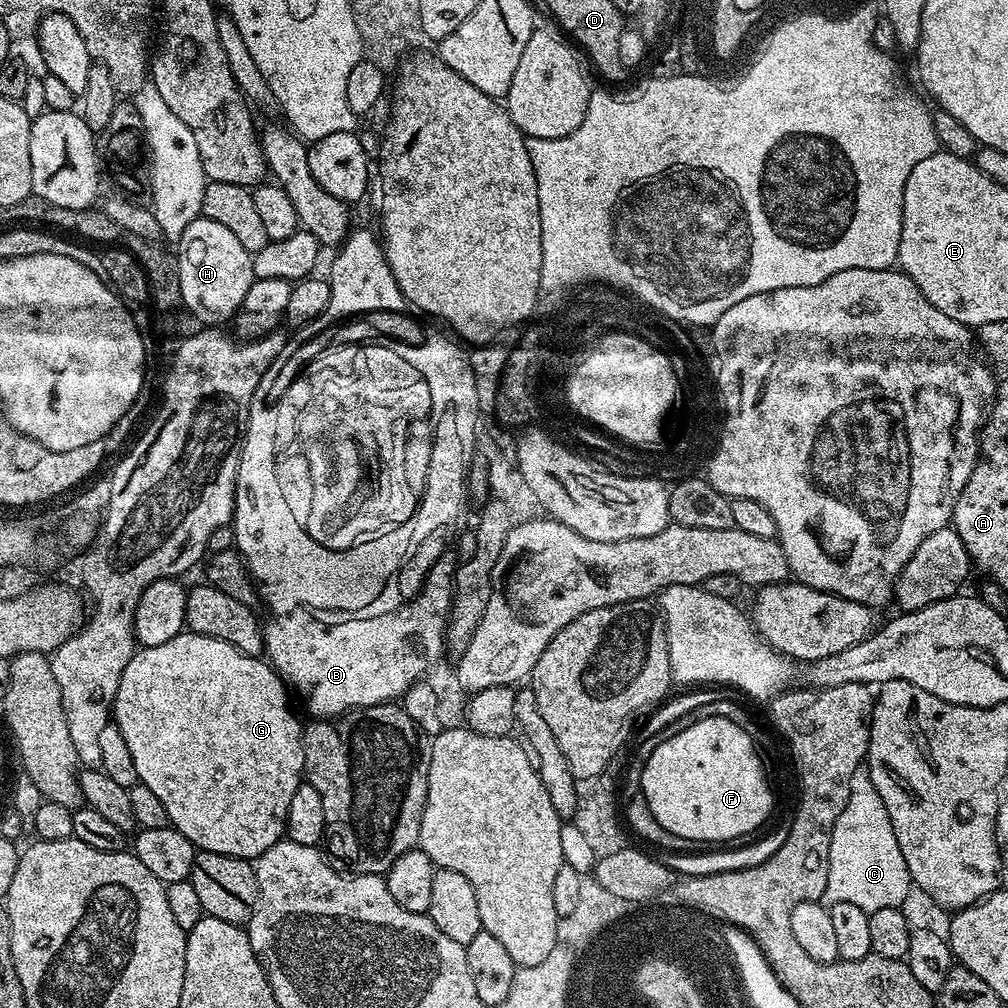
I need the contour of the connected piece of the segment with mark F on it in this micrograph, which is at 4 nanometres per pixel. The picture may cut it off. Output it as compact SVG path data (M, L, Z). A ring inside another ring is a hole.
M722 717L702 718L689 729L664 739L643 761L641 789L646 794L646 802L654 818L658 818L670 834L678 834L678 838L686 838L690 842L736 840L739 836L750 835L755 828L767 822L772 812L772 788L768 785L764 764L756 753L757 741L746 734L738 722Z

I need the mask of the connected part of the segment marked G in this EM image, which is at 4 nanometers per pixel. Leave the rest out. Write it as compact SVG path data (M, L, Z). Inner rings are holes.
M187 630L170 638L170 642L162 642L162 646L140 648L130 658L126 670L122 670L122 682L118 682L116 691L114 722L122 730L122 738L126 738L126 746L130 746L130 754L134 757L134 767L138 770L140 783L150 786L150 790L158 794L162 806L166 806L169 825L186 834L186 838L190 838L190 842L196 845L199 851L237 856L252 862L266 850L270 850L270 846L274 846L285 835L294 790L298 790L298 786L305 779L304 728L299 718L292 713L292 708L288 705L288 696L290 700L289 689L276 669L260 656L247 656L218 638Z

